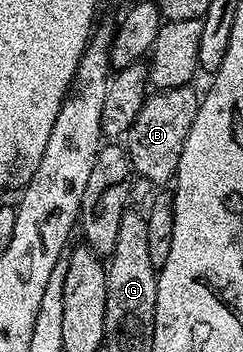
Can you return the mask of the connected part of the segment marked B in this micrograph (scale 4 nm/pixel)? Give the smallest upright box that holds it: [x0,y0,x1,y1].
[126,85,201,185]

